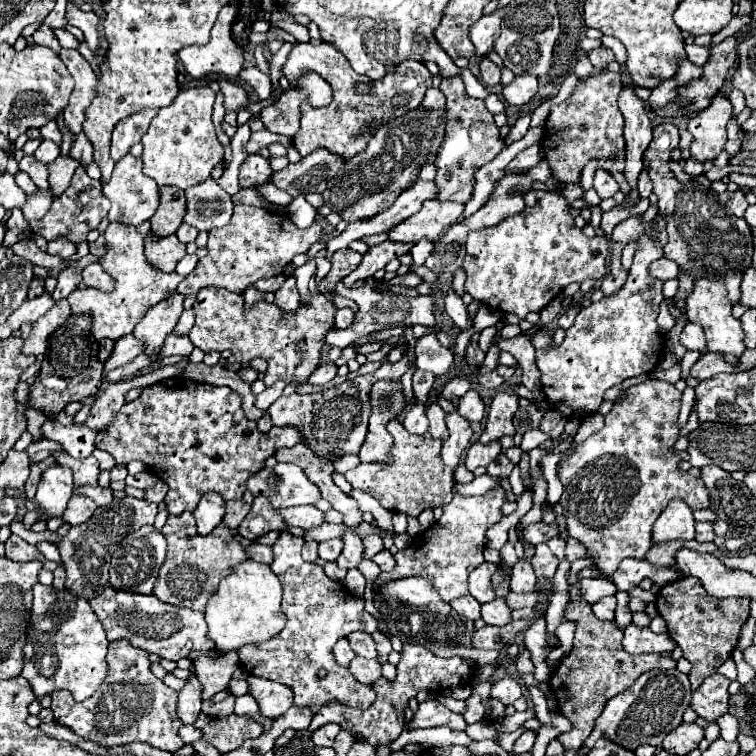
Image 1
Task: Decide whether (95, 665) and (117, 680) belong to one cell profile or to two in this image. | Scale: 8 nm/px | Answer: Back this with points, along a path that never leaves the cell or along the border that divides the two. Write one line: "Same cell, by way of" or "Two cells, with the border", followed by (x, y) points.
Two cells, with the border (51, 695), (54, 691), (65, 689), (70, 690), (76, 701), (79, 702), (93, 696), (104, 684), (108, 676), (107, 654), (110, 641)

